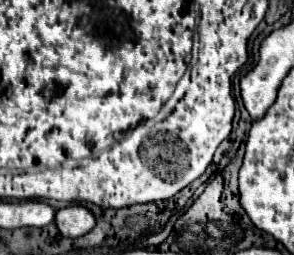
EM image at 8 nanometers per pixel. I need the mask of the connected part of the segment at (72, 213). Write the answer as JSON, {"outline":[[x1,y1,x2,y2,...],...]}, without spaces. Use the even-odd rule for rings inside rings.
{"outline":[[70,205,56,211,54,221,64,237,82,237,96,225,94,215,84,205]]}

